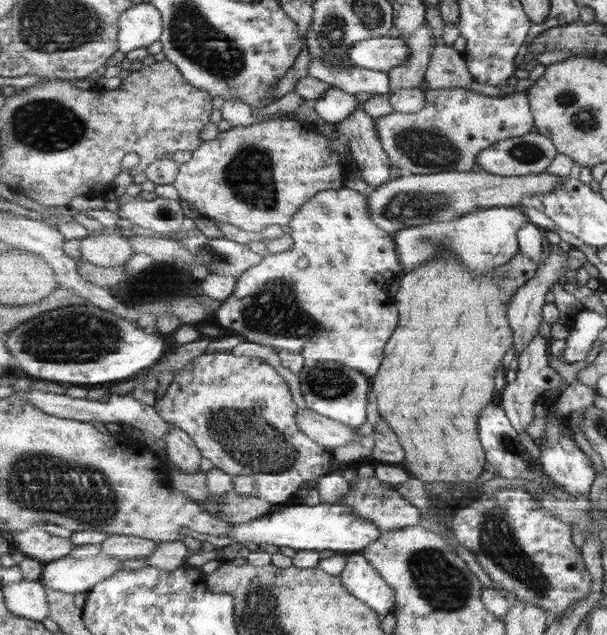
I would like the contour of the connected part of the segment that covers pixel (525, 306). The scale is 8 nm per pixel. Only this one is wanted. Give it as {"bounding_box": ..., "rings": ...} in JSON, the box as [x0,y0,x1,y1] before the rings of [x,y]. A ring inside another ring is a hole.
{"bounding_box":[508,246,582,353],"rings":[[[565,246],[561,250],[563,250],[562,253],[549,253],[546,261],[539,266],[535,277],[524,284],[524,287],[521,287],[516,292],[515,297],[512,298],[511,305],[508,308],[508,319],[515,332],[515,353],[522,353],[538,335],[543,321],[543,309],[548,303],[546,301],[548,291],[551,291],[568,271],[582,268],[582,262],[576,259],[576,257],[568,255]]]}

